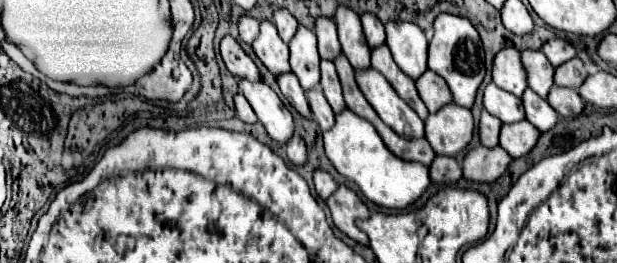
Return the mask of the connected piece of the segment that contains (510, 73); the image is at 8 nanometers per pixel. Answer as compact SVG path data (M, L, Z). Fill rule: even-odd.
M505 47L505 51L499 51L493 59L493 83L517 97L523 95L527 89L525 81L525 69L521 65L519 51L513 51L513 47Z

